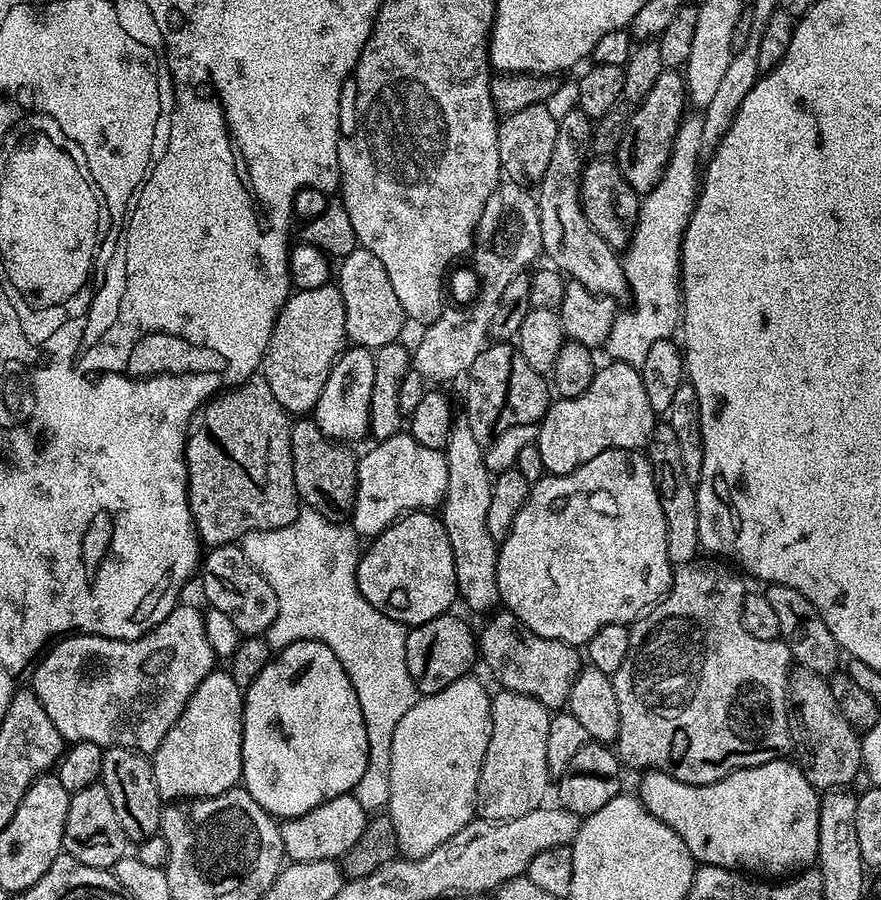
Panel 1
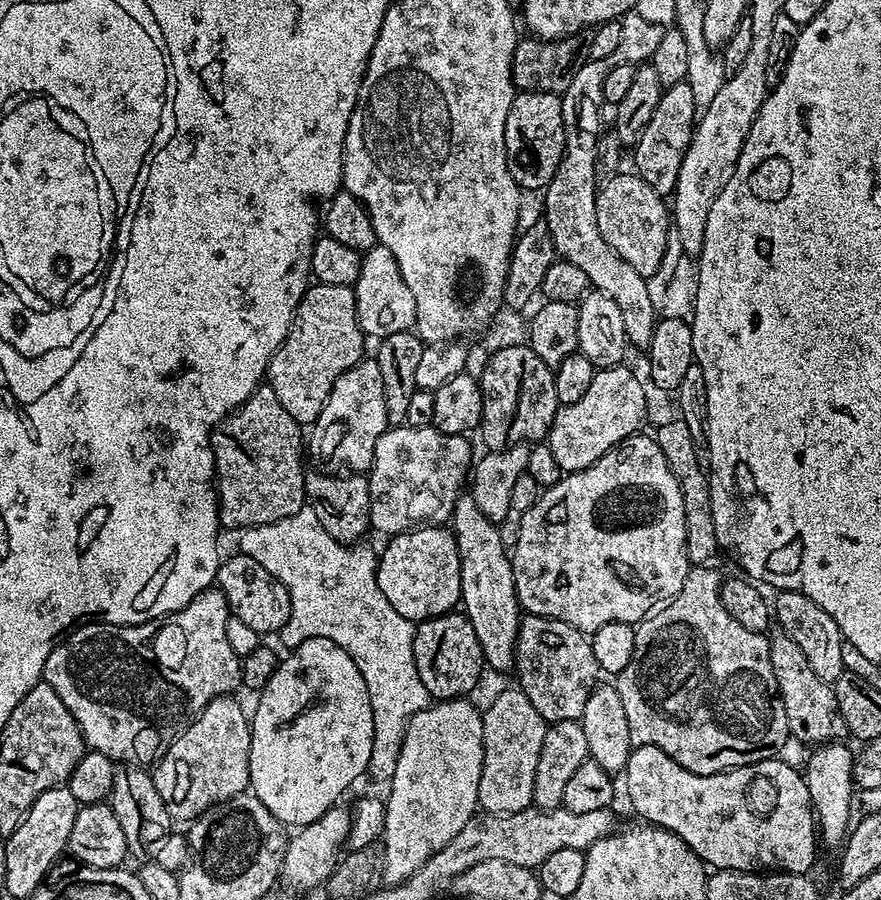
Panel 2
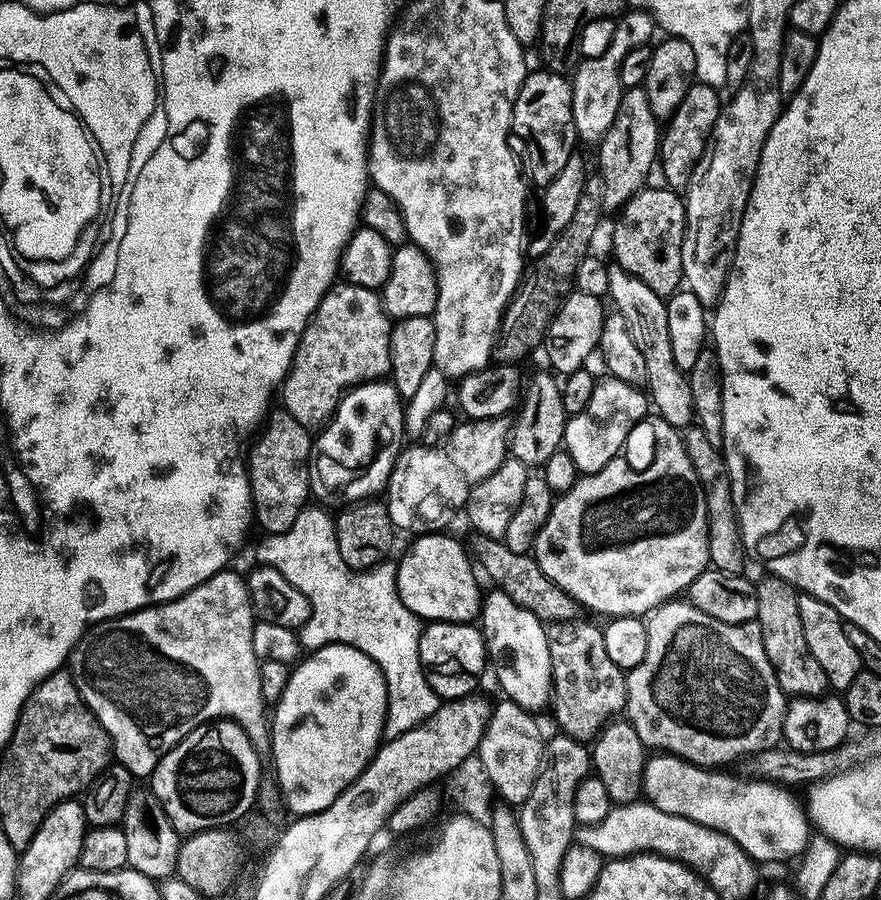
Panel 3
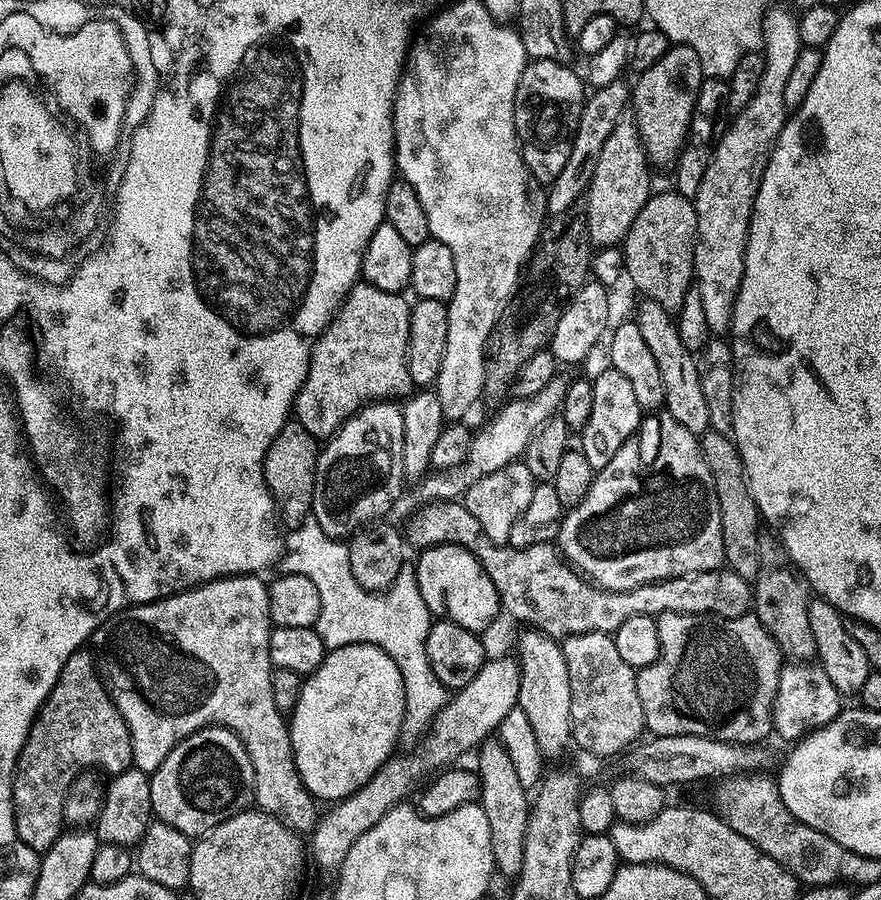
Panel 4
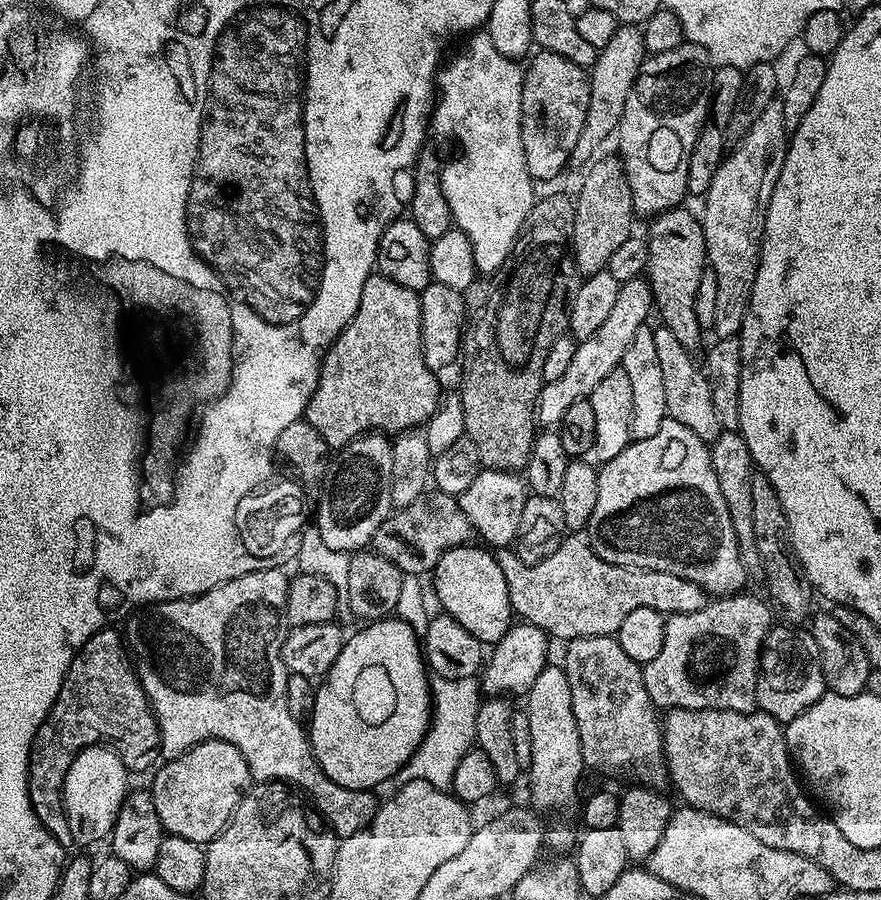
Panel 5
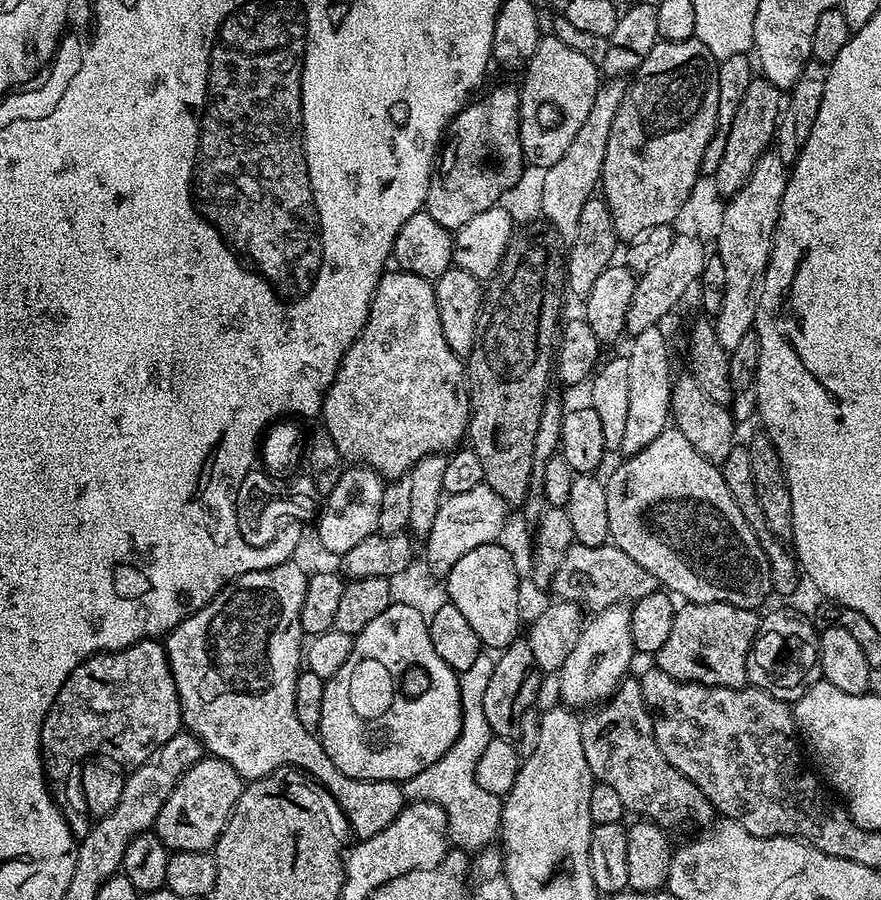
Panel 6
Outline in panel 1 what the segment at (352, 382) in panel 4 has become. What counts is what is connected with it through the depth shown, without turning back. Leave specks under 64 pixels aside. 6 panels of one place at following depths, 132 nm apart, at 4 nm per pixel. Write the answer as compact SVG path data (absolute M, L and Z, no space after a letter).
M329 282L314 290L296 290L289 295L274 322L262 361L262 375L274 398L278 398L289 414L308 414L315 409L322 386L340 353L345 351L347 340L346 306L335 283Z

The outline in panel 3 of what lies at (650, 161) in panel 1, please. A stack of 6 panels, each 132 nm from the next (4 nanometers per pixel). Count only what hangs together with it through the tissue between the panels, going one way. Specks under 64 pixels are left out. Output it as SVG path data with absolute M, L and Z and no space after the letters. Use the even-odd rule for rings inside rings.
M699 82L689 83L686 98L678 102L678 106L667 117L666 127L660 137L660 150L658 153L658 172L664 175L663 183L673 190L683 190L690 182L690 174L696 163L702 158L708 140L712 136L714 122L722 107L722 96L717 89L709 84ZM668 124L668 128L667 128Z

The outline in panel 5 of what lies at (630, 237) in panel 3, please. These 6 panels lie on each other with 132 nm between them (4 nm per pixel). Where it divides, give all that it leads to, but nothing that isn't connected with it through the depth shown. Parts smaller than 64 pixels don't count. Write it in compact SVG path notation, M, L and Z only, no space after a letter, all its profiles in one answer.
M681 206L661 212L651 221L646 231L648 242L648 267L646 279L652 289L652 302L655 311L660 311L659 323L678 337L678 342L686 346L693 354L701 351L700 343L706 337L700 328L698 316L695 314L695 300L698 298L698 284L706 269L708 251L704 241L704 226L699 215L687 212Z

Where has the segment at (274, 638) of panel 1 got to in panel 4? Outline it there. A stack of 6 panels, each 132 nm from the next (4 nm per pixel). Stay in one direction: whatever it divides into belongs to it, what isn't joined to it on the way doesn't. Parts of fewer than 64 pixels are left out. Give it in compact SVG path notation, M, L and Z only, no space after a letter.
M309 518L287 533L286 547L278 564L284 572L302 574L310 578L310 582L314 582L318 595L322 597L322 610L318 614L315 630L322 638L325 649L331 650L351 644L377 644L382 651L390 654L390 658L394 658L394 666L398 666L404 687L404 721L400 727L400 740L412 746L419 745L424 733L432 727L434 718L440 713L442 706L450 699L450 692L442 682L438 682L438 674L434 674L430 658L426 658L426 638L432 629L434 617L426 602L422 602L415 563L404 563L394 582L383 592L368 592L362 586L358 586L358 578L354 578L350 570L347 543L343 539L326 534L326 530L322 530L322 526L318 526L316 520Z

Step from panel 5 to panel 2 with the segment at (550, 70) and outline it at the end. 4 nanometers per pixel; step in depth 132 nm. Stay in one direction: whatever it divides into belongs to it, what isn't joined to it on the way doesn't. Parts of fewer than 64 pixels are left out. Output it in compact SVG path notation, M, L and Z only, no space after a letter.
M517 91L510 106L510 114L506 114L504 148L509 157L515 158L510 167L521 189L547 188L550 178L554 178L554 170L558 170L558 162L564 156L564 146L561 97L554 92Z

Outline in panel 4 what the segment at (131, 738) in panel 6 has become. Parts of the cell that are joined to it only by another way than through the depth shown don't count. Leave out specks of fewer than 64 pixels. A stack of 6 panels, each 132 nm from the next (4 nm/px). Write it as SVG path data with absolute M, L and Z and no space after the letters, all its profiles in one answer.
M81 650L70 654L70 658L66 658L66 666L62 666L62 674L58 674L58 682L54 682L46 702L40 707L36 721L30 726L12 775L12 805L18 838L38 854L43 854L50 846L54 846L61 834L62 825L65 823L64 803L67 801L69 788L81 773L101 768L108 772L109 777L113 777L131 767L133 762L130 730L104 687L101 673L96 670L93 653Z

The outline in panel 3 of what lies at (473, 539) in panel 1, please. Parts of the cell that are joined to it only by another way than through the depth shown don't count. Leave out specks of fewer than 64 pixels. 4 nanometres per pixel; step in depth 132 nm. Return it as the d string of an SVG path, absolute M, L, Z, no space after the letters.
M492 590L483 597L478 617L478 627L484 634L484 648L488 652L490 672L496 675L503 695L533 714L539 708L547 709L552 698L552 671L550 670L550 648L546 642L548 629L545 621L539 620L533 612L526 610L501 590Z

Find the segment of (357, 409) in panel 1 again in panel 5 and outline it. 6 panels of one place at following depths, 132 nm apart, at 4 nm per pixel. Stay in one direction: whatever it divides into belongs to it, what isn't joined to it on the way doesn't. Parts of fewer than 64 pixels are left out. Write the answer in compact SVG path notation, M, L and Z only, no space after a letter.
M384 434L362 435L351 440L345 448L339 449L331 457L324 483L318 489L320 501L317 502L316 508L314 504L314 526L322 542L326 542L330 550L355 554L371 545L374 530L378 530L378 526L382 526L384 519L394 511L390 498L390 466L394 466L392 440Z

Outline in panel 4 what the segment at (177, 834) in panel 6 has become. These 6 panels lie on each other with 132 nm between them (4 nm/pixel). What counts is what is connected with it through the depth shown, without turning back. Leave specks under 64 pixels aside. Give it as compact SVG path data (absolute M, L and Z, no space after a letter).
M219 726L198 730L172 747L170 754L166 754L163 762L157 766L155 772L151 773L151 778L150 802L155 819L174 826L189 838L205 836L212 829L217 828L222 821L245 811L256 798L254 762L246 746L236 737L235 732Z

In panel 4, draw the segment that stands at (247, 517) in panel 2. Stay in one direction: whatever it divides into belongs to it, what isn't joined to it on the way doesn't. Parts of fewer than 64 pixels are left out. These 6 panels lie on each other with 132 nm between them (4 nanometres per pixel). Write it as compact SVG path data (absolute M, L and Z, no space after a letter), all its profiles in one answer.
M295 418L278 430L274 442L266 450L264 459L264 477L266 487L272 491L272 498L278 505L279 515L289 529L296 528L309 519L314 502L314 486L316 485L316 457L318 455L317 437L306 430Z

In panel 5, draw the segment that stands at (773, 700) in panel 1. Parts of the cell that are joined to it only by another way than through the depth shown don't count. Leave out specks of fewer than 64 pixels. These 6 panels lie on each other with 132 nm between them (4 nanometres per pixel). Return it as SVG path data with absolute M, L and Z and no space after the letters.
M729 594L712 598L706 606L702 606L702 610L694 610L694 614L671 614L665 619L666 638L662 638L662 651L654 657L654 662L643 665L646 694L650 694L657 709L757 711L760 652L764 649L764 639L774 627L774 617L767 599L744 595Z

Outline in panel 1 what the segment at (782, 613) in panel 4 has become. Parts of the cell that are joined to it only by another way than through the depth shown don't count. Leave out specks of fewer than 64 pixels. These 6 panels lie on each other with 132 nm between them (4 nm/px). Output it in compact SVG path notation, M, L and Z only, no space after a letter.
M793 667L788 678L788 695L794 712L800 715L800 724L808 735L808 748L812 751L812 765L807 765L806 775L817 790L844 790L848 783L862 772L860 759L861 737L850 722L843 717L831 694L828 680L821 673L808 668Z

